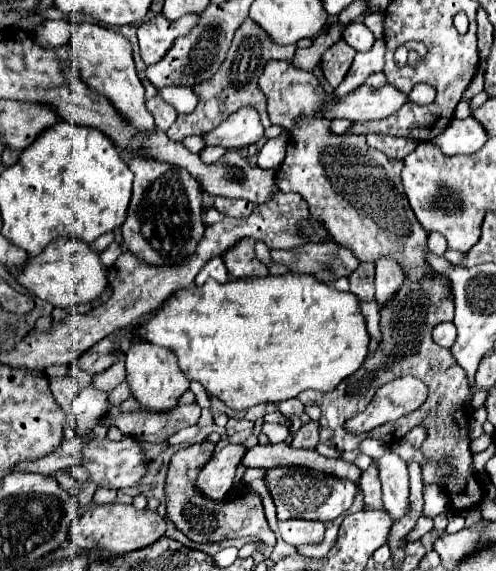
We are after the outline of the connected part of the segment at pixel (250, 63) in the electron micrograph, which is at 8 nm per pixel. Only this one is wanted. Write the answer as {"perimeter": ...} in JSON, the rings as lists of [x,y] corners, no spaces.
{"perimeter":[[[247,16],[243,20],[243,24],[235,30],[231,48],[229,48],[227,56],[225,56],[221,68],[213,74],[213,78],[209,78],[205,82],[199,82],[199,86],[193,86],[195,92],[201,96],[197,108],[193,110],[193,114],[179,114],[177,120],[173,122],[173,126],[167,130],[167,136],[171,140],[175,140],[175,142],[179,142],[179,140],[183,140],[185,136],[191,136],[191,134],[203,136],[203,134],[211,132],[215,126],[219,126],[219,122],[223,122],[227,116],[231,116],[233,112],[237,112],[241,106],[255,108],[259,112],[259,116],[261,116],[261,124],[265,128],[269,128],[271,120],[267,118],[267,110],[265,110],[265,94],[259,90],[257,78],[263,72],[263,66],[271,58],[289,60],[289,58],[293,58],[295,48],[297,48],[295,44],[281,46],[281,44],[271,42],[269,34],[257,22],[253,22]]]}

